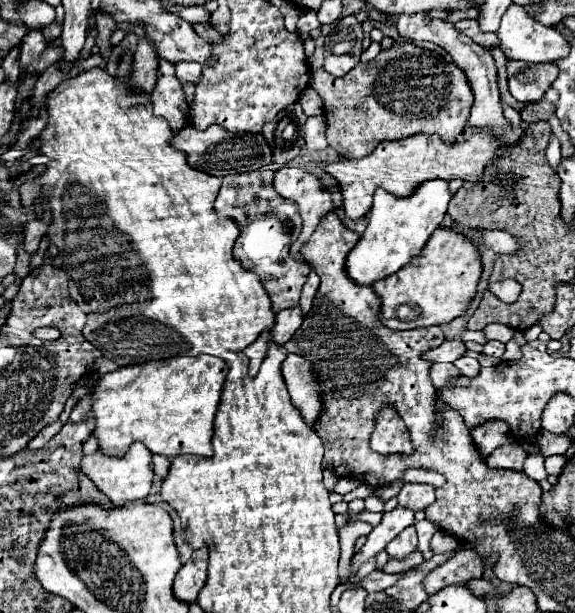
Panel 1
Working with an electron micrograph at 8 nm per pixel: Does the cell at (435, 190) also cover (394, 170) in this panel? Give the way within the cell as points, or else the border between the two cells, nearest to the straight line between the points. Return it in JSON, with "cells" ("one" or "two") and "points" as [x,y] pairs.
{"cells":"two","points":[[406,198],[413,195],[414,191],[419,190],[419,186],[422,186],[422,183],[430,182],[431,180],[449,182]]}

